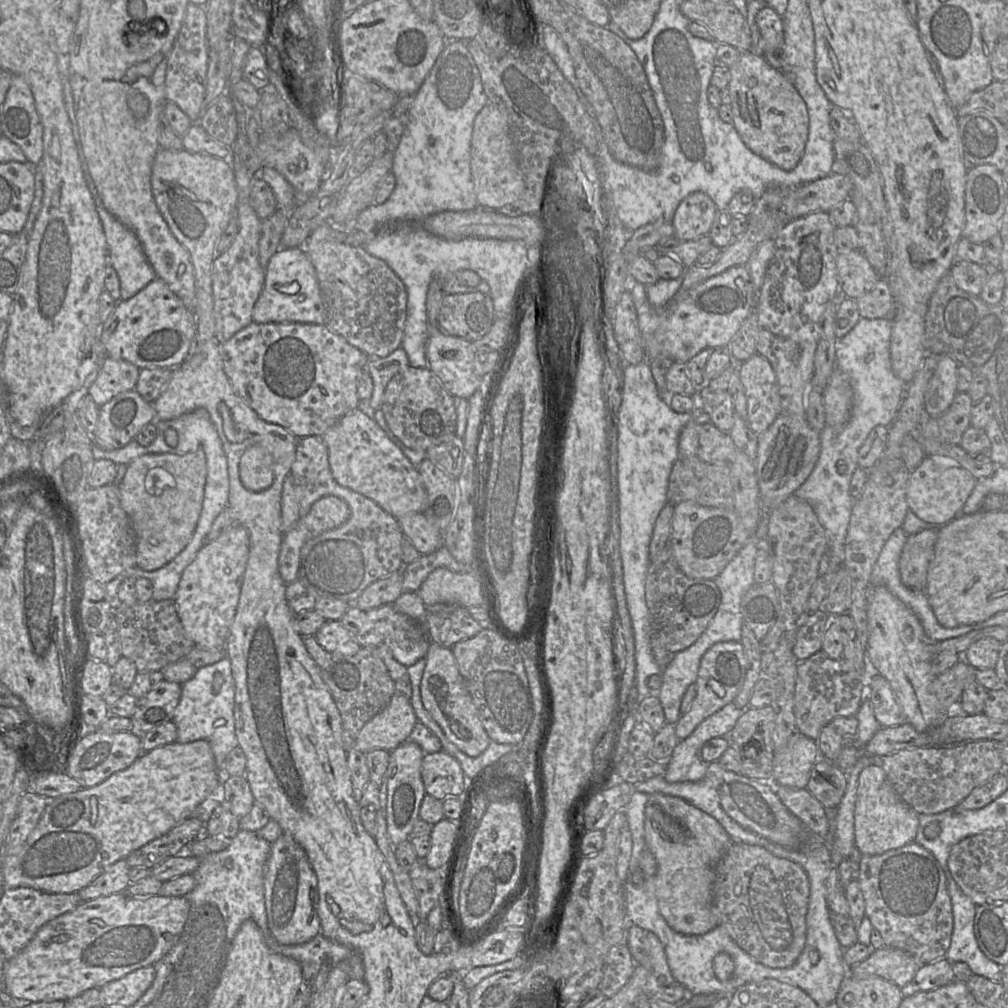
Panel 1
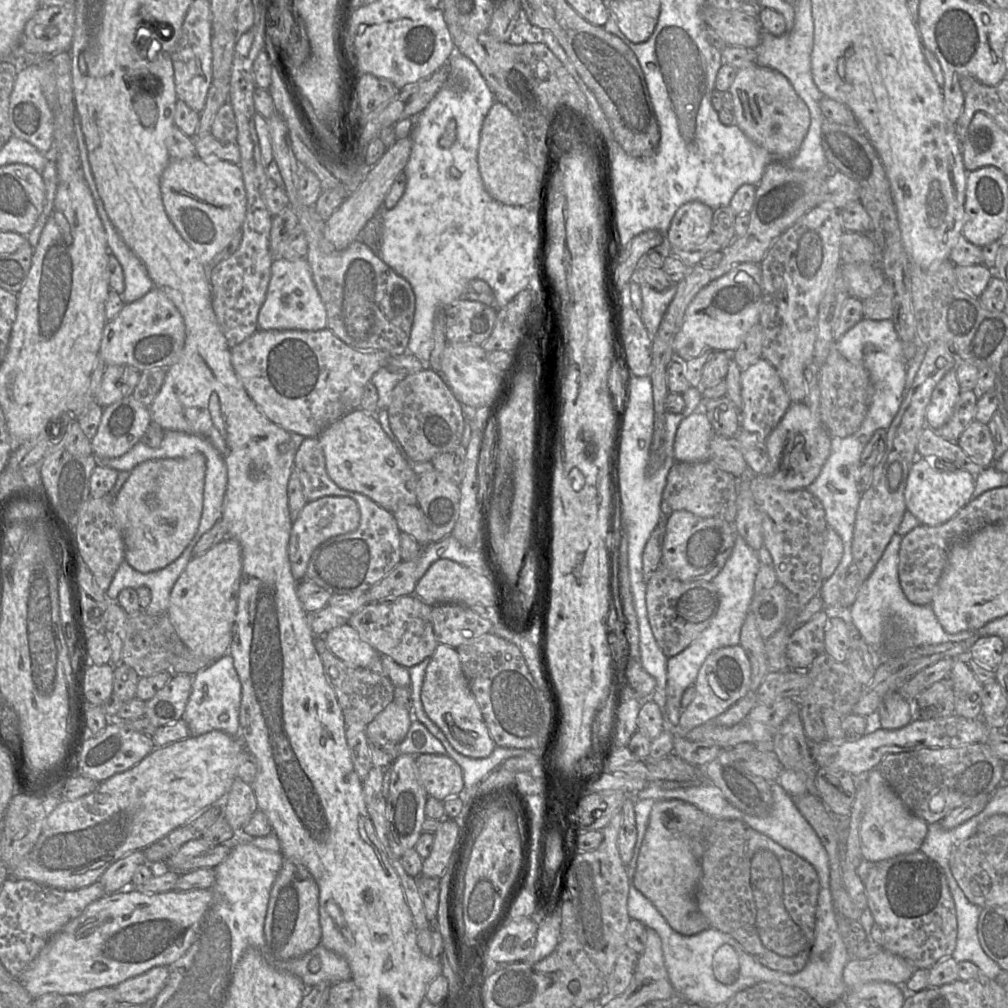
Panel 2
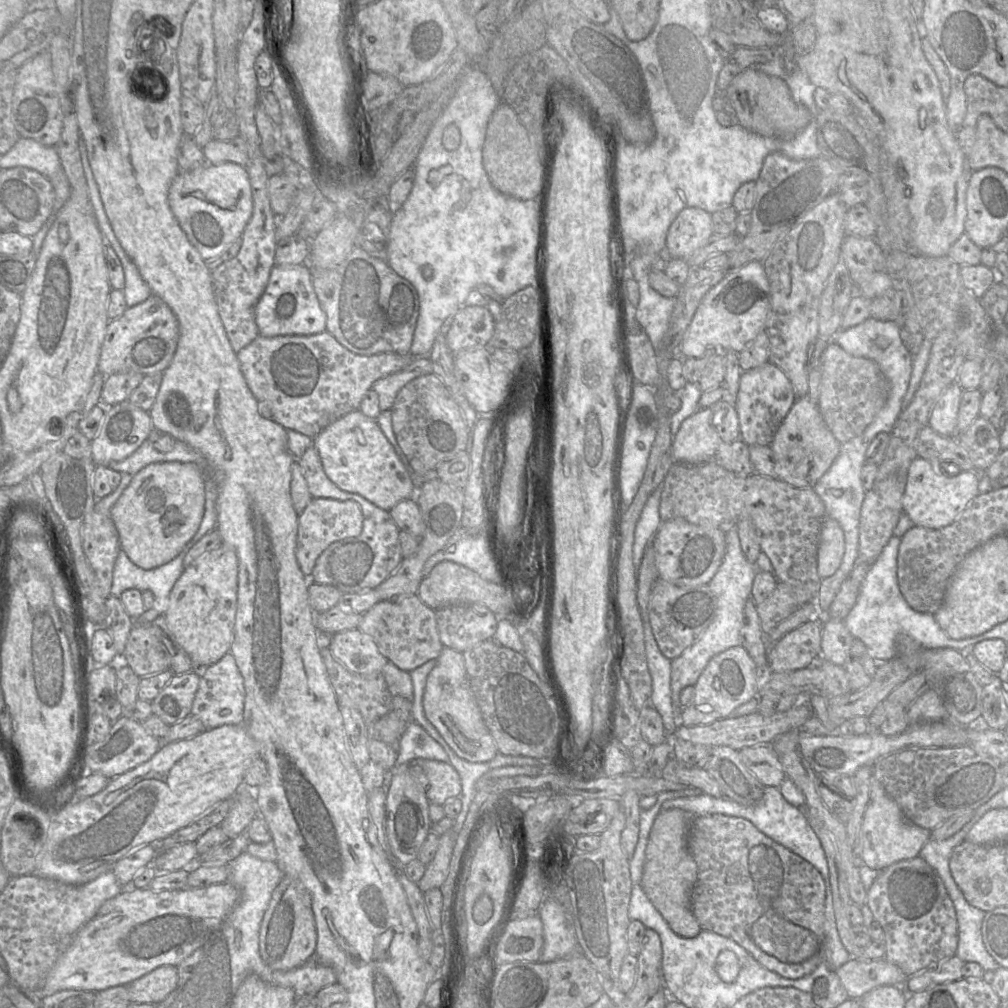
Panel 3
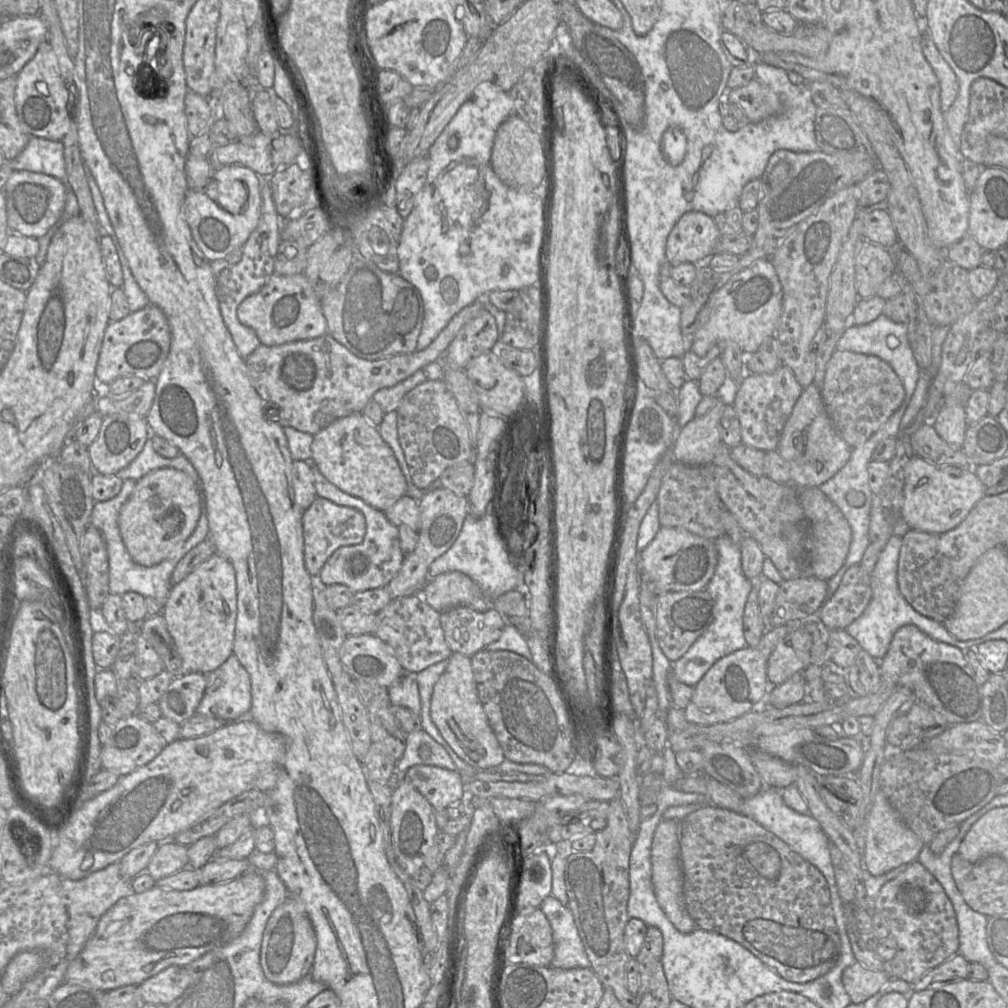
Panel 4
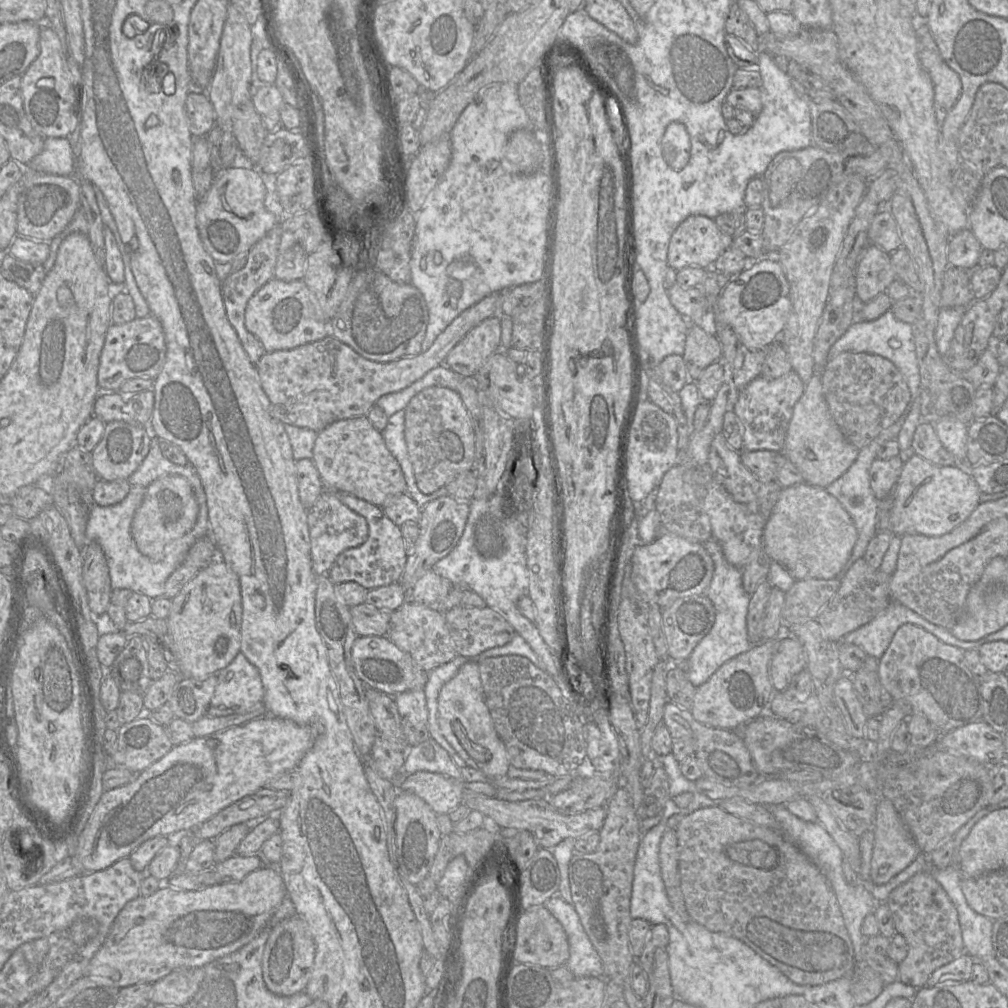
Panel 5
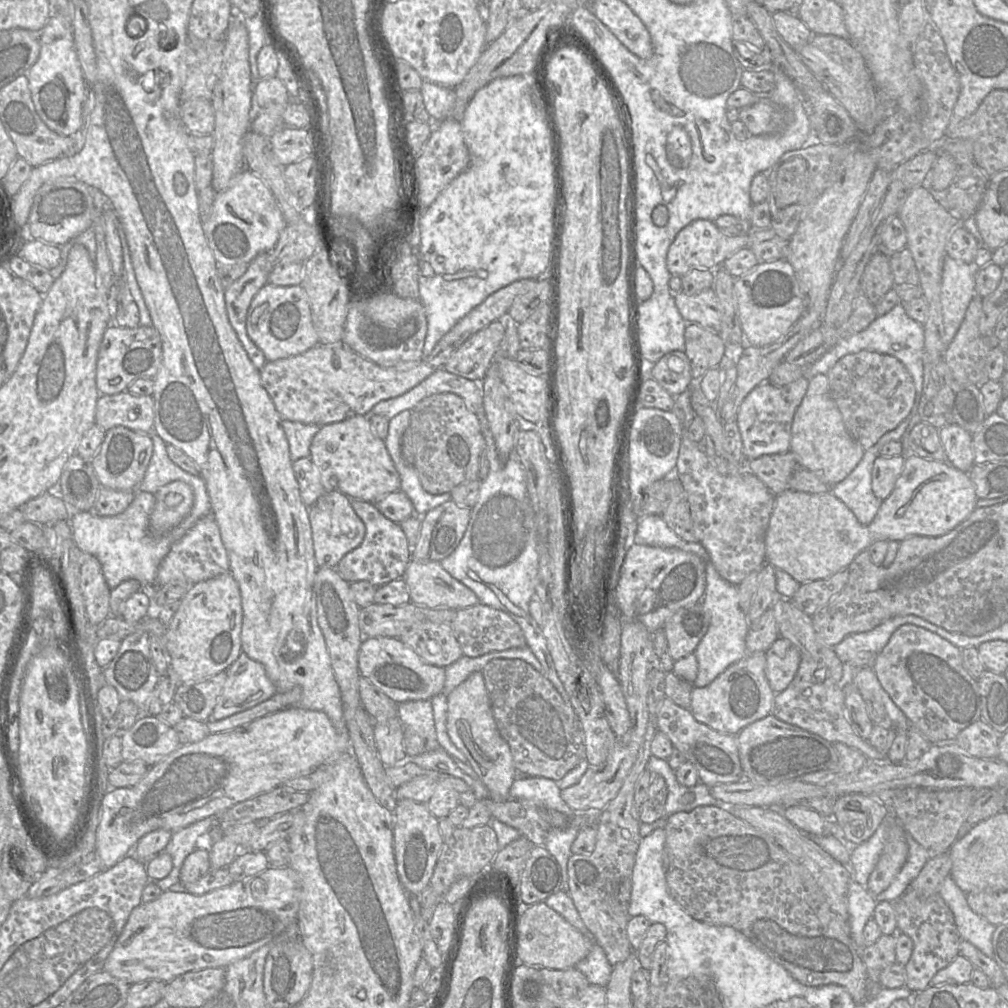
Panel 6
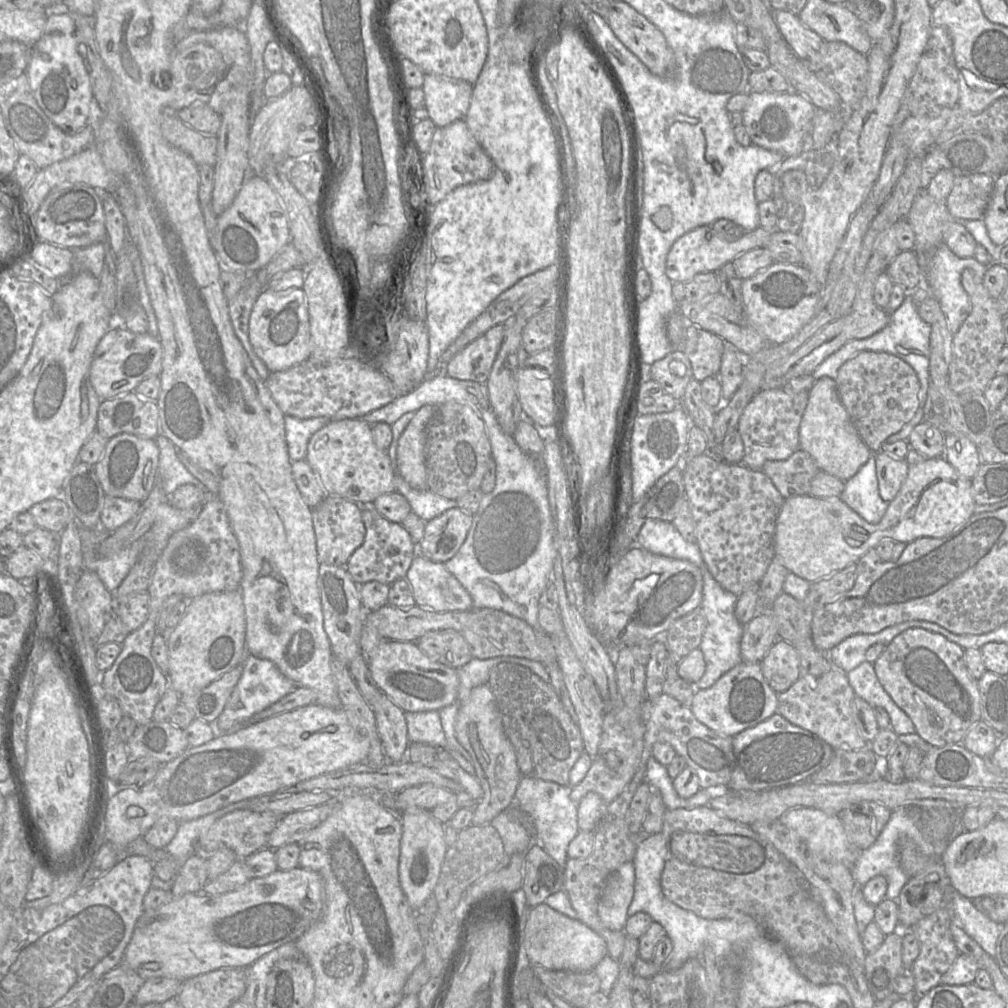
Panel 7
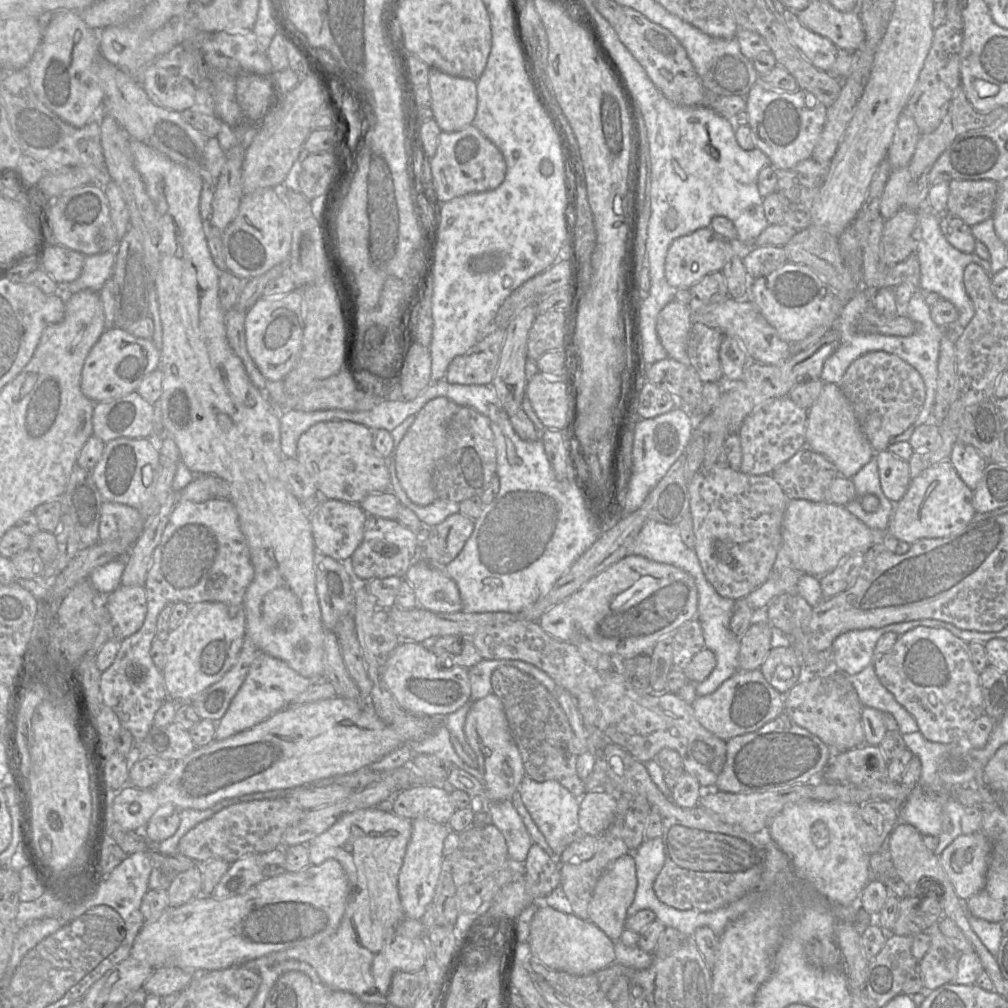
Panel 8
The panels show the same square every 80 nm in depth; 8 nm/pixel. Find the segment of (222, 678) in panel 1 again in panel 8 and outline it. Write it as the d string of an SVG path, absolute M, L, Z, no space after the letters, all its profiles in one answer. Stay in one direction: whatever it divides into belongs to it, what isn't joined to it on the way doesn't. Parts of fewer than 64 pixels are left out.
M260 653L251 664L244 682L232 699L224 716L220 720L212 720L217 723L214 740L224 740L259 724L274 713L292 705L296 697L311 684L326 681L325 678L304 677L284 661L266 653Z

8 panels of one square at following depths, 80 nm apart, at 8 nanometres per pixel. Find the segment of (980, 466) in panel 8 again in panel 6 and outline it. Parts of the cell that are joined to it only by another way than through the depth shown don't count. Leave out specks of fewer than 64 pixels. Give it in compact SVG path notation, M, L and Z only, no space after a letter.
M947 425L939 429L946 461L963 472L969 472L975 464L972 434L958 425Z

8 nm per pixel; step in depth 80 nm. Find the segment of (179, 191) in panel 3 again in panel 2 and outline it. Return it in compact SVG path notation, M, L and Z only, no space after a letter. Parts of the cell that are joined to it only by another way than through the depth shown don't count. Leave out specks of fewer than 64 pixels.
M198 156L184 159L172 159L161 176L160 188L167 215L183 239L195 251L201 264L207 268L209 263L216 257L216 255L230 243L235 233L242 229L242 225L246 217L247 199L240 166L221 159L202 159Z

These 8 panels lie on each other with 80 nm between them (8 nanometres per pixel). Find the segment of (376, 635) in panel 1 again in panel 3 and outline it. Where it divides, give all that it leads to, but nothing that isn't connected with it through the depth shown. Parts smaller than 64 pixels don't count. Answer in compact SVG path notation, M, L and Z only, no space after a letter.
M418 594L400 599L379 601L362 614L358 629L370 635L381 653L401 670L411 672L431 659L437 659L443 649L436 622L436 611L419 598Z

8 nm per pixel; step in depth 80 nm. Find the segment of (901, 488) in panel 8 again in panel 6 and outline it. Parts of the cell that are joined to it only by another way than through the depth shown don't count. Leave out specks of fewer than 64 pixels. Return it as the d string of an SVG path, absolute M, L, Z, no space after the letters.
M879 455L872 469L872 490L877 498L884 501L892 493L896 480L902 472L905 455Z

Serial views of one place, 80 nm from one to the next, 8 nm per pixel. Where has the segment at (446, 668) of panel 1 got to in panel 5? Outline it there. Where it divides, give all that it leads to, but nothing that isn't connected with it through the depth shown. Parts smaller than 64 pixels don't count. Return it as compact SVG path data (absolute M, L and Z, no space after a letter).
M466 662L441 688L438 696L438 723L443 736L467 765L490 779L507 776L510 767L508 753L496 732L485 701L478 663Z

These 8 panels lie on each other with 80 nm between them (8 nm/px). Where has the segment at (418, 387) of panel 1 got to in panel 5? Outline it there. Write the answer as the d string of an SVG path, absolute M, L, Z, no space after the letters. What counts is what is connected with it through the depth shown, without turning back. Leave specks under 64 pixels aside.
M432 386L415 395L405 411L405 440L417 487L432 494L473 467L474 431L469 414L456 391Z

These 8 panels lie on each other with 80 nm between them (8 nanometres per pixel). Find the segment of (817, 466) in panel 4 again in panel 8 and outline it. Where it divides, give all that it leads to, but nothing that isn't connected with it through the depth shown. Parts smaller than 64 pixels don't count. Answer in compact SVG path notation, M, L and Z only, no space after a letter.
M824 383L819 397L807 411L805 440L807 447L828 458L845 478L852 478L875 455L852 405L839 385L833 383Z

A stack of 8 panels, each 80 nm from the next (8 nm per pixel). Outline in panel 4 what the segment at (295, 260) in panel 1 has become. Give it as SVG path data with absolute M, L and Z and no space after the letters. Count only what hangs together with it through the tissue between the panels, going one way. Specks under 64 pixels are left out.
M274 272L258 292L242 301L237 317L243 325L253 329L261 344L266 346L309 340L327 334L327 321L319 297L303 273L285 276Z

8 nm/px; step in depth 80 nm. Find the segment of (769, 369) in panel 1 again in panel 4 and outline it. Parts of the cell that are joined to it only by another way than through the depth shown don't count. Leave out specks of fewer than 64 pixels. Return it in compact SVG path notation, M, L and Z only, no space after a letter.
M785 366L770 374L745 373L733 404L740 422L742 443L765 452L776 450L784 425L802 391L802 386Z

